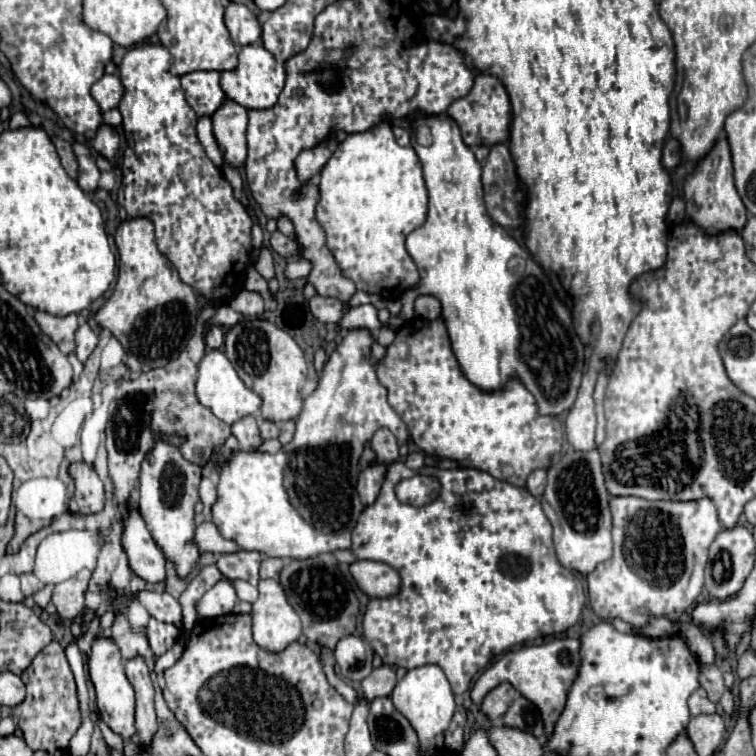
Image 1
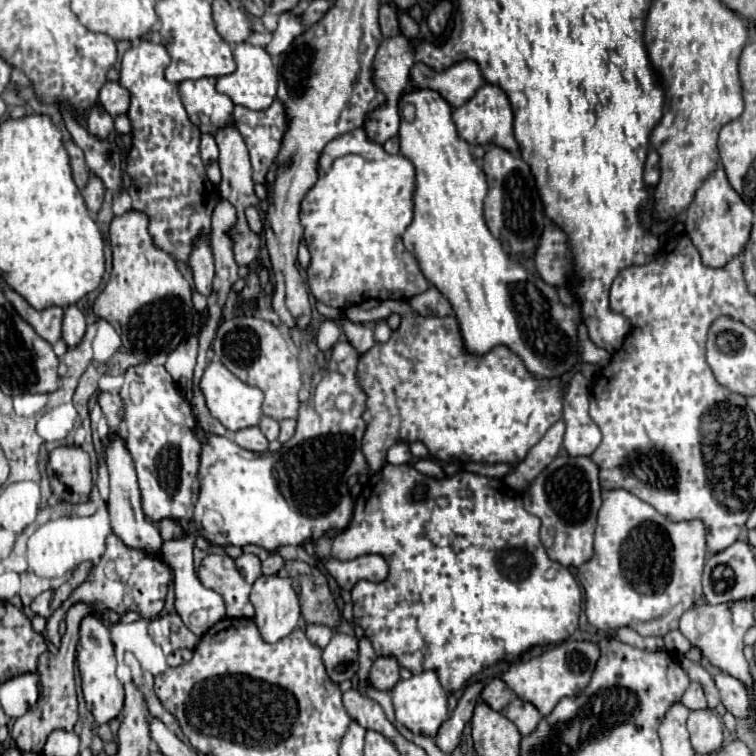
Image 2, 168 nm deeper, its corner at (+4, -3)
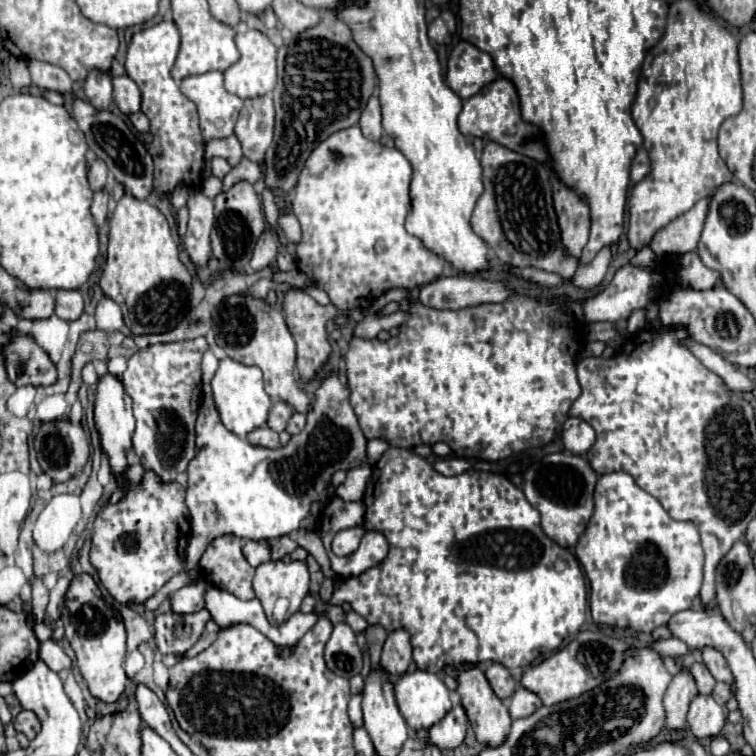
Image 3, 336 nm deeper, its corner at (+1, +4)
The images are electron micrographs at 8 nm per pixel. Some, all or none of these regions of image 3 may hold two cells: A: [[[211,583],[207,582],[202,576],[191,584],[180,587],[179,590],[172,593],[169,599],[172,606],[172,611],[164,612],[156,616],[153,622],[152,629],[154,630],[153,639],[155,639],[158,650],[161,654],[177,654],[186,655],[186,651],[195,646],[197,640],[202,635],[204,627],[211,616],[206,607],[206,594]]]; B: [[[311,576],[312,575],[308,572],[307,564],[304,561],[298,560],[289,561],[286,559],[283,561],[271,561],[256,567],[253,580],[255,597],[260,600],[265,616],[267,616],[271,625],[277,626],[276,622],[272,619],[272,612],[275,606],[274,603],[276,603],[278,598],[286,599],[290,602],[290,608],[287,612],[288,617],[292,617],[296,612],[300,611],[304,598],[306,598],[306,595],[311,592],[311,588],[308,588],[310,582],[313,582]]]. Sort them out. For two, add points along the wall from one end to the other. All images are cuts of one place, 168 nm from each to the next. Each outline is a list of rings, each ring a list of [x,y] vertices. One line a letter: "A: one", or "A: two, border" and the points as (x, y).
A: two, border (204, 609), (192, 613), (172, 611)
B: one

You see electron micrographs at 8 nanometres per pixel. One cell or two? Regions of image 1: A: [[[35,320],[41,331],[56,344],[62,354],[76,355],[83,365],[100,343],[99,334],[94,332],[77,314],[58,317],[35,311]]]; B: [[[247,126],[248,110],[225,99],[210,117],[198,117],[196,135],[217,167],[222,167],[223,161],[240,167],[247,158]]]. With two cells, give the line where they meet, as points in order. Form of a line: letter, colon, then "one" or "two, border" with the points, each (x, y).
A: two, border (82, 321), (75, 333), (74, 353)
B: two, border (210, 116), (213, 137), (224, 160)

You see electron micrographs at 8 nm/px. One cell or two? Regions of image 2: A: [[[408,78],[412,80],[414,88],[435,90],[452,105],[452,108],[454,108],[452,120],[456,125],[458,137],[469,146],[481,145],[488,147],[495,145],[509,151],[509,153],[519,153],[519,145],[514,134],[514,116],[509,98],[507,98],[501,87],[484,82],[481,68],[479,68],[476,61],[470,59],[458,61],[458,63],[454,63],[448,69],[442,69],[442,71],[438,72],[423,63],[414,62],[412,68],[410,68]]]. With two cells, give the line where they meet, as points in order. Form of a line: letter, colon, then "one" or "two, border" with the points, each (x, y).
A: two, border (484, 82), (471, 98), (454, 108)

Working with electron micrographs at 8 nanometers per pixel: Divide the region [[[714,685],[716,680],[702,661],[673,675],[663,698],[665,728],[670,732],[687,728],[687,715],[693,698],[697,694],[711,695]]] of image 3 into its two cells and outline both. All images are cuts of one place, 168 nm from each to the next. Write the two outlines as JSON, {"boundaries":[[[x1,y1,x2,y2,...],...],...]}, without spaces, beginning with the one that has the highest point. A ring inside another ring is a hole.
{"boundaries":[[[698,661,698,664,690,665,688,669,696,683,697,694,711,695,714,685,716,685,716,680,708,671,706,665,702,661]],[[688,667,673,675,663,698,665,728,678,732,687,728,689,706,697,696,697,686]]]}

